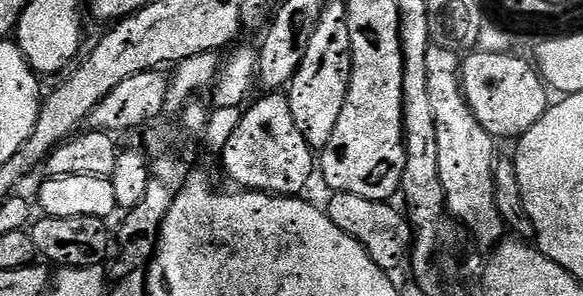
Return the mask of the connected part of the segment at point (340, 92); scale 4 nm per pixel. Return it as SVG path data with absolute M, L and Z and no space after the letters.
M323 19L314 32L312 43L300 63L294 78L288 86L288 96L292 107L292 119L300 127L300 135L316 151L326 148L328 139L332 139L332 130L340 111L344 111L344 99L348 95L352 55L350 54L350 36L345 20L330 21Z

